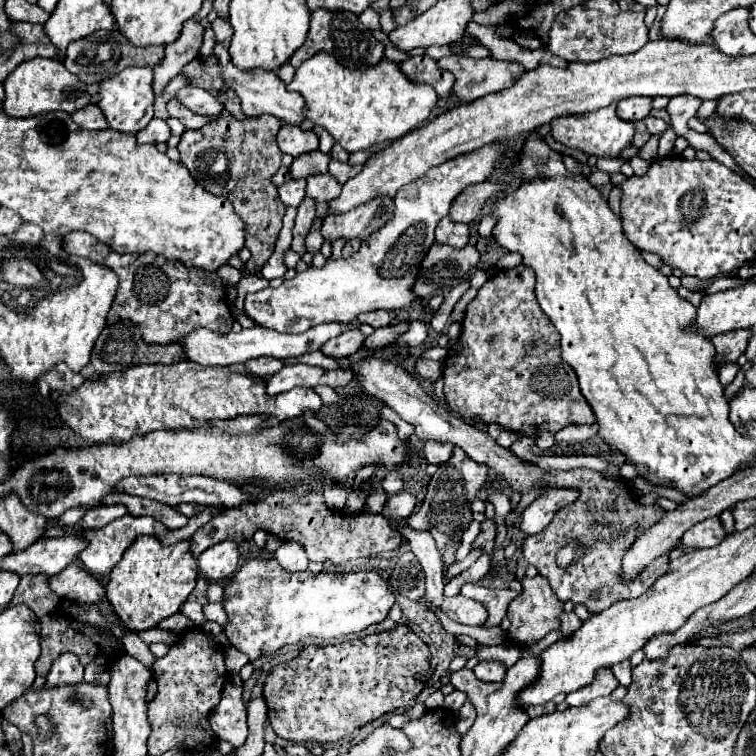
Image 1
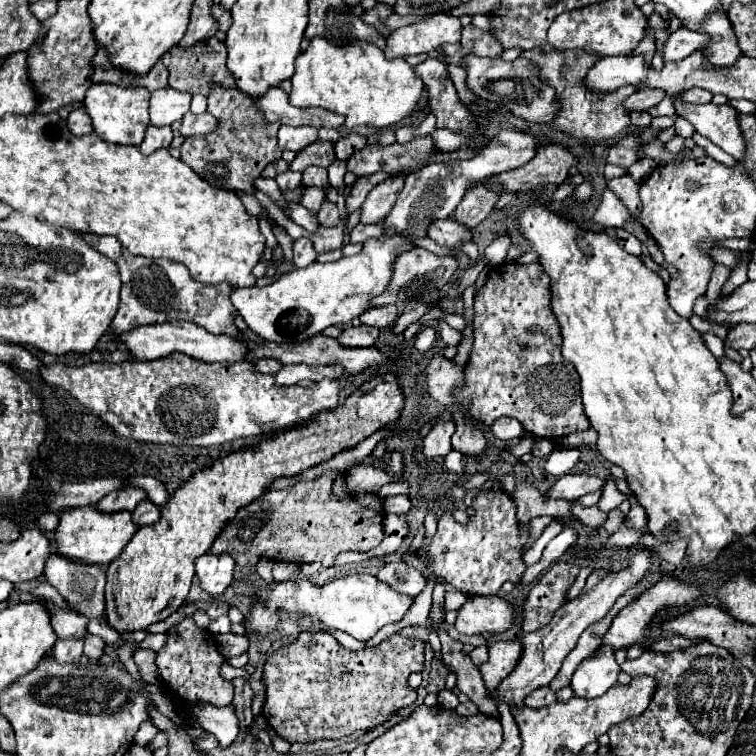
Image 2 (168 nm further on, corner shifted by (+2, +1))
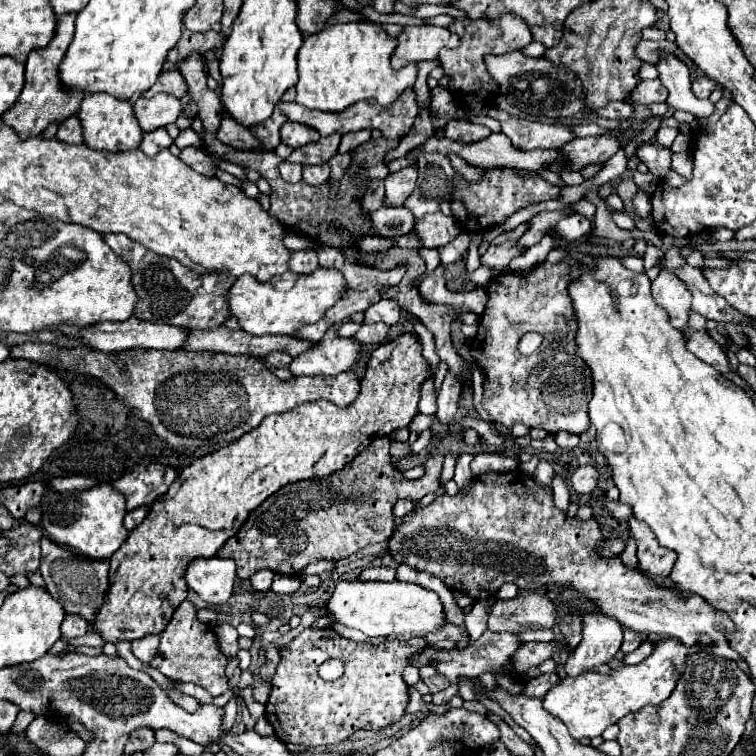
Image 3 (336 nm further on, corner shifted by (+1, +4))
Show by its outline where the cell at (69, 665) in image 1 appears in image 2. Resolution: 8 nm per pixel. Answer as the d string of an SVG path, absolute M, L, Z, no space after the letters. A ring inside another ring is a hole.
M61 639L53 647L53 657L57 663L79 663L83 655L81 639Z

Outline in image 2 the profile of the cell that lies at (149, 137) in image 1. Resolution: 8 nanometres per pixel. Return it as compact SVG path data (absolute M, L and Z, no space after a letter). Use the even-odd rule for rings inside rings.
M149 125L147 127L147 133L145 133L145 139L139 145L139 149L141 149L143 155L151 155L153 151L157 151L161 147L169 147L171 139L173 139L171 127L155 127L155 125Z

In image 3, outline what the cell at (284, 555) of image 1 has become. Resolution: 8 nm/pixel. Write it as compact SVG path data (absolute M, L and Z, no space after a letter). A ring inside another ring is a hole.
M260 570L260 572L256 572L256 574L250 578L252 590L254 590L254 592L268 592L268 590L270 590L270 584L272 584L272 578L274 578L274 574L272 574L270 570Z

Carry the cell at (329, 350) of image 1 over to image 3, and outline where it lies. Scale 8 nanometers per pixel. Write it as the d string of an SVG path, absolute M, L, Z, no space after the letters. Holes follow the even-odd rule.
M362 324L354 340L358 340L360 344L382 344L386 340L388 330L390 328L386 324Z

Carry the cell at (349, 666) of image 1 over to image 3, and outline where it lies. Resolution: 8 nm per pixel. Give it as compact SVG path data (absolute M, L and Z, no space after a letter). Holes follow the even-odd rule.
M306 628L298 638L292 640L288 648L280 650L280 664L276 668L276 674L272 678L272 692L266 702L266 720L272 724L276 736L282 742L294 742L302 744L306 748L312 746L328 746L348 740L356 730L382 730L394 722L398 722L408 706L410 694L408 686L402 680L402 670L408 666L408 658L412 654L418 654L426 646L424 638L410 638L410 640L390 640L388 644L376 642L376 640L364 640L354 642L346 640L340 634L336 634L332 628L324 630L312 630ZM330 658L338 658L344 662L344 676L334 682L326 682L318 676L318 666Z

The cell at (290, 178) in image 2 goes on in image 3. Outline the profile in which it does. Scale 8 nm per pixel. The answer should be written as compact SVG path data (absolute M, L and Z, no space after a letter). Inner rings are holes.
M282 160L278 170L286 182L300 182L302 180L302 166L300 164L292 164L288 160Z

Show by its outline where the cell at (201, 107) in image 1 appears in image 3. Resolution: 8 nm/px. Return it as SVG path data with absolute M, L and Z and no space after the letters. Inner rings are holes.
M156 94L154 98L140 96L134 102L134 114L142 132L152 132L156 128L176 122L180 110L180 100L172 98L170 94Z

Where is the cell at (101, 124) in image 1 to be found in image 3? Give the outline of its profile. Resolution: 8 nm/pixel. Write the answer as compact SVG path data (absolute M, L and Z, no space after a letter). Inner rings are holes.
M70 116L68 120L64 120L58 128L56 138L64 144L82 144L84 138L82 138L82 130L80 130L80 120L76 116Z

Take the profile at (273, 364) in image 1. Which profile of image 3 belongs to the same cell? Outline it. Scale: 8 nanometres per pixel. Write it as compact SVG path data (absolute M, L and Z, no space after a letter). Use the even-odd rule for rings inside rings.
M270 352L270 354L266 356L266 360L268 360L268 366L280 368L280 366L290 366L292 356L286 354L286 352Z

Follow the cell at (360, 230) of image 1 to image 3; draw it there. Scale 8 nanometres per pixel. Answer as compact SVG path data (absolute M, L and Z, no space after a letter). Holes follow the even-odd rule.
M412 164L398 172L388 174L386 182L386 206L402 206L412 194L418 178L418 166Z

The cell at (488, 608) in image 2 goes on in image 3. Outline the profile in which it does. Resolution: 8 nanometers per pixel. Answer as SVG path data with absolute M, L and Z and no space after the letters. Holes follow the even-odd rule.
M526 592L512 600L494 600L488 612L488 630L526 632L552 628L556 602L538 592Z

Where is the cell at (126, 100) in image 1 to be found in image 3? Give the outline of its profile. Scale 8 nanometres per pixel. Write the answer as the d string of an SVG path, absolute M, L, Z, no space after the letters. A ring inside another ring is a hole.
M88 94L82 100L82 106L76 116L80 118L80 124L82 124L84 144L92 150L126 152L126 150L136 150L142 142L142 130L136 124L132 102L112 98L110 94Z

